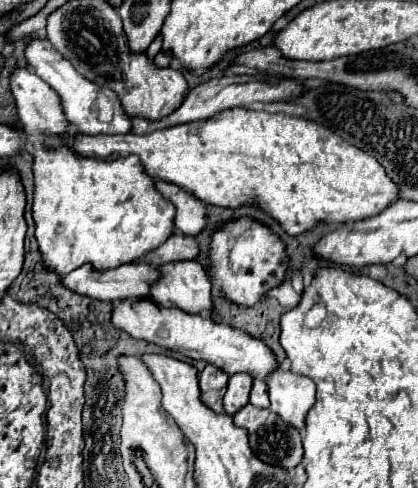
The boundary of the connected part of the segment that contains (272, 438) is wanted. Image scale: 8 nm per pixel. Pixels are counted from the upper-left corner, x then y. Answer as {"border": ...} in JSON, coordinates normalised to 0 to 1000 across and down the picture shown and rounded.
{"border":[[[589,828],[569,848],[555,852],[560,869],[574,877],[593,881],[593,910],[603,918],[603,926],[636,951],[646,955],[670,955],[684,963],[708,959],[722,947],[727,922],[722,922],[722,893],[708,877],[694,877],[694,869],[675,869],[675,861],[665,861],[665,852],[656,852],[656,844],[646,844],[641,836],[612,836],[603,828]]]}

